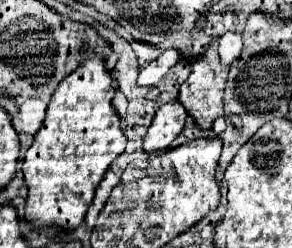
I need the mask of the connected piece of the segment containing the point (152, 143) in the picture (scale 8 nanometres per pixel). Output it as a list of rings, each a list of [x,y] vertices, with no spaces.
[[[180,101],[166,103],[160,111],[156,111],[150,131],[144,137],[144,149],[156,151],[156,149],[168,149],[176,135],[184,129],[186,121],[186,109]]]

